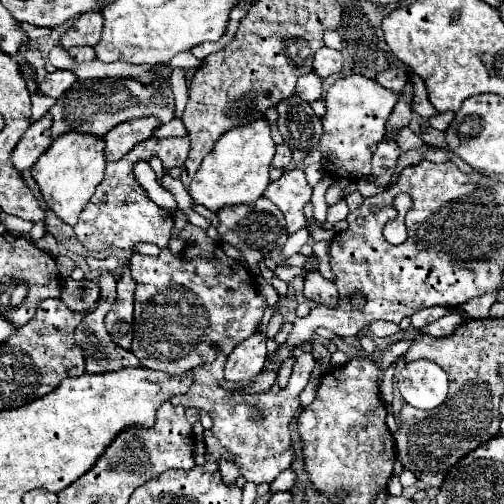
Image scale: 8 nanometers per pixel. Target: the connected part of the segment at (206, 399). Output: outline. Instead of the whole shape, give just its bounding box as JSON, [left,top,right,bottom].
[170,352,314,484]

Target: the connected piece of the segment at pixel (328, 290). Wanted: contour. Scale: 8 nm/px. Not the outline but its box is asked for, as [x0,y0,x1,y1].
[304,272,338,306]

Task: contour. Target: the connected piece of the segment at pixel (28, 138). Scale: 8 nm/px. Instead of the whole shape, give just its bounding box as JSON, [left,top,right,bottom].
[10,114,50,172]

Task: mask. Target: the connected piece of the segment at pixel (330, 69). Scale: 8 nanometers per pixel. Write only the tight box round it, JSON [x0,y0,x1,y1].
[314,48,342,78]

